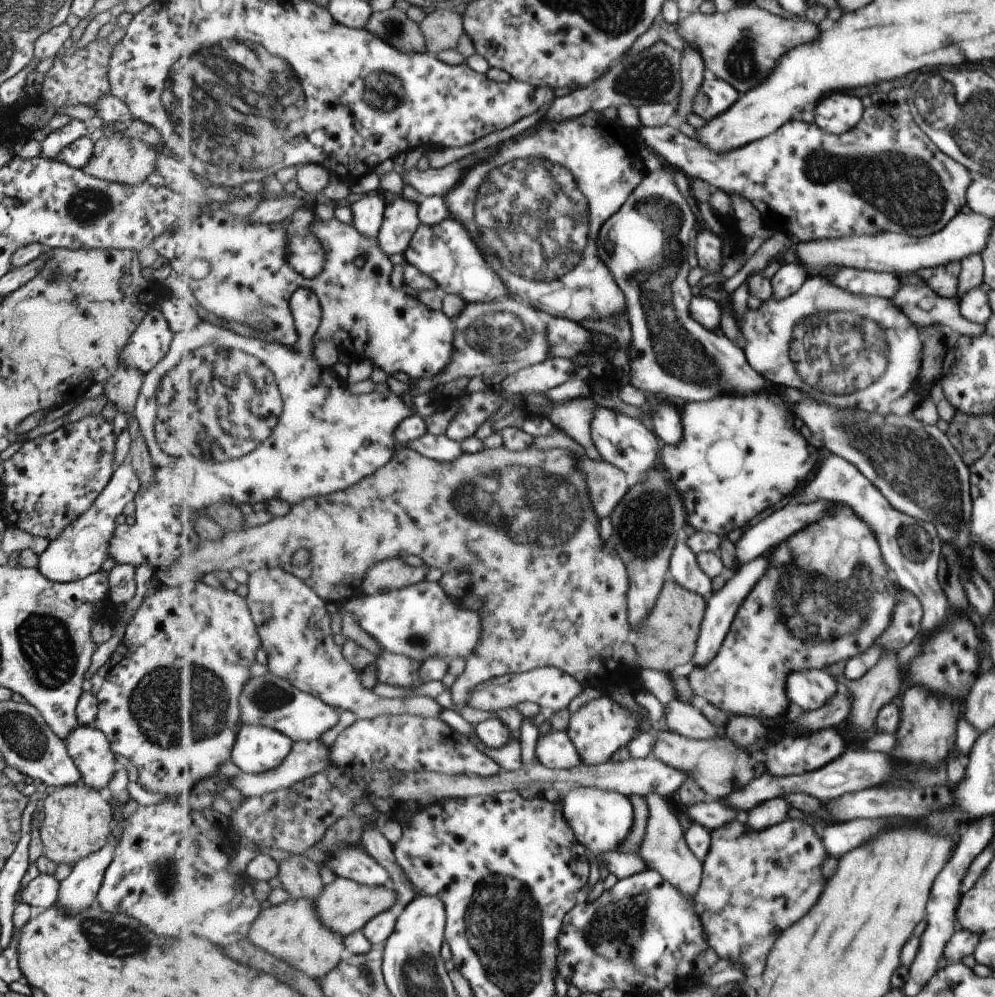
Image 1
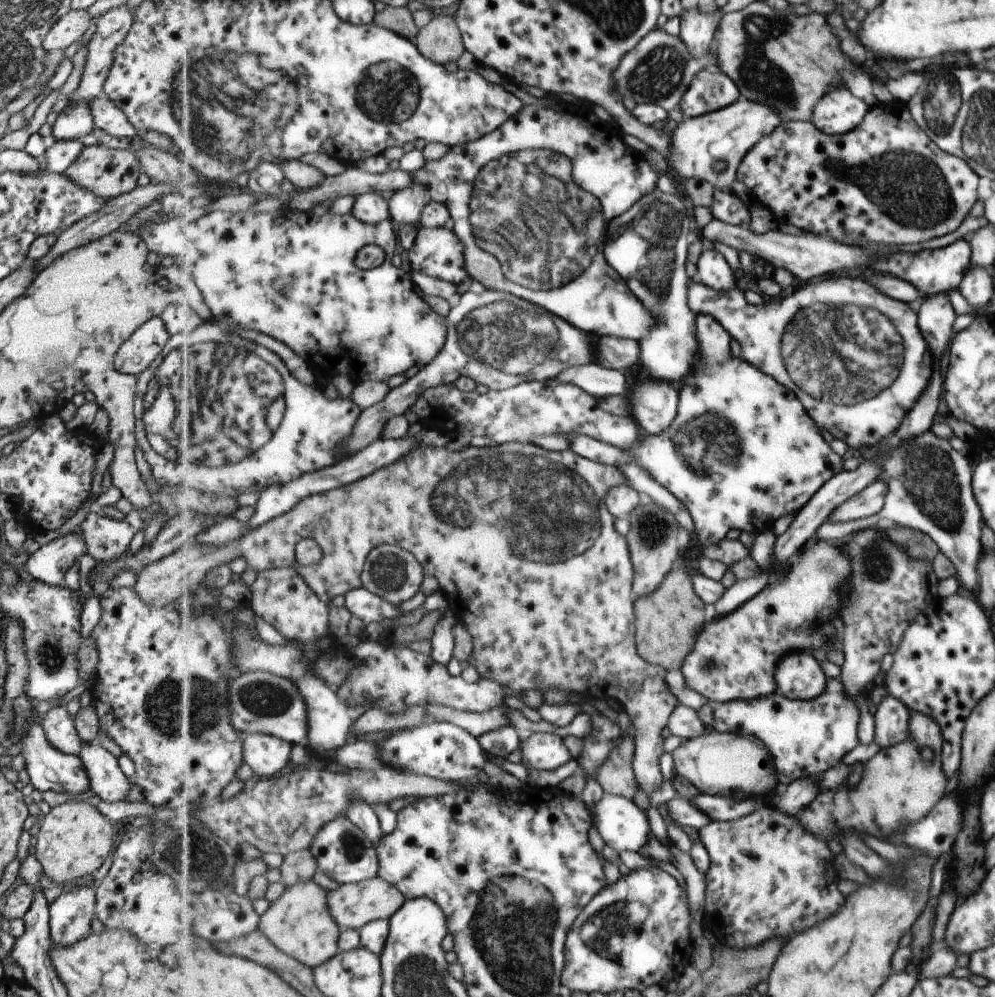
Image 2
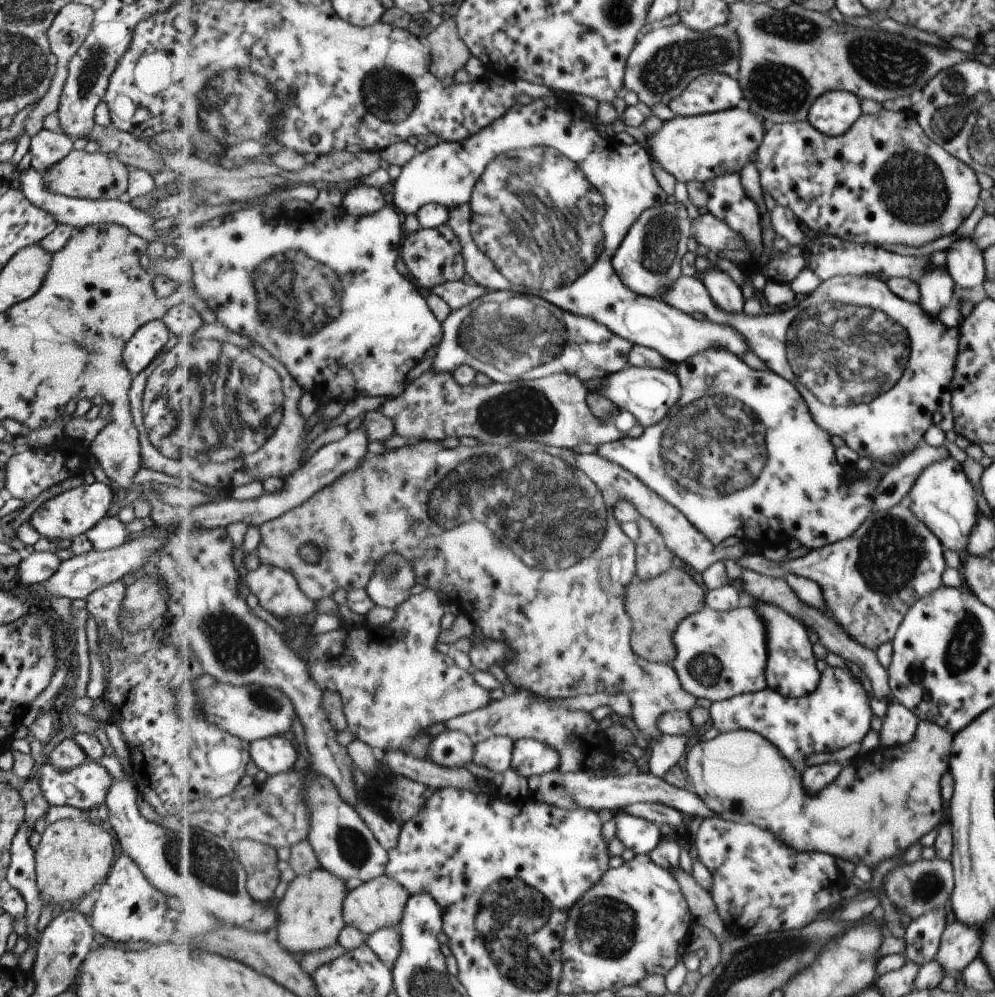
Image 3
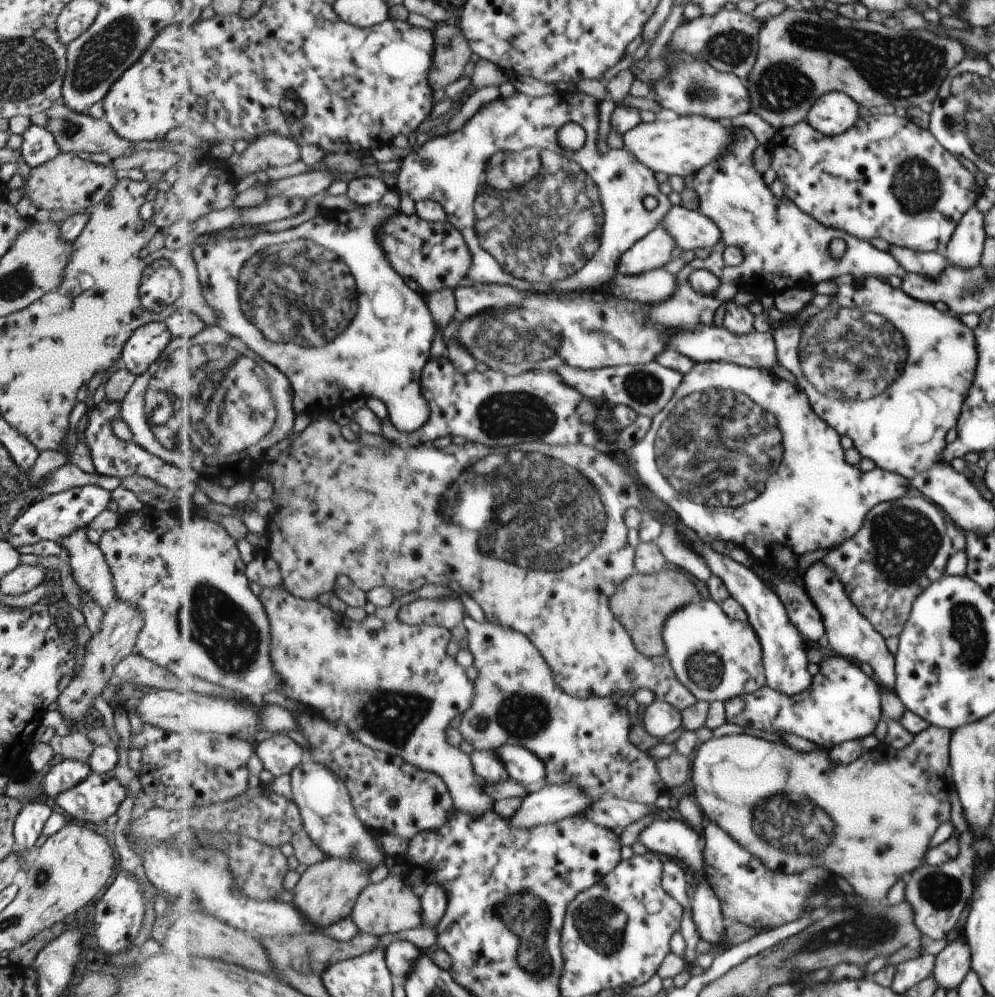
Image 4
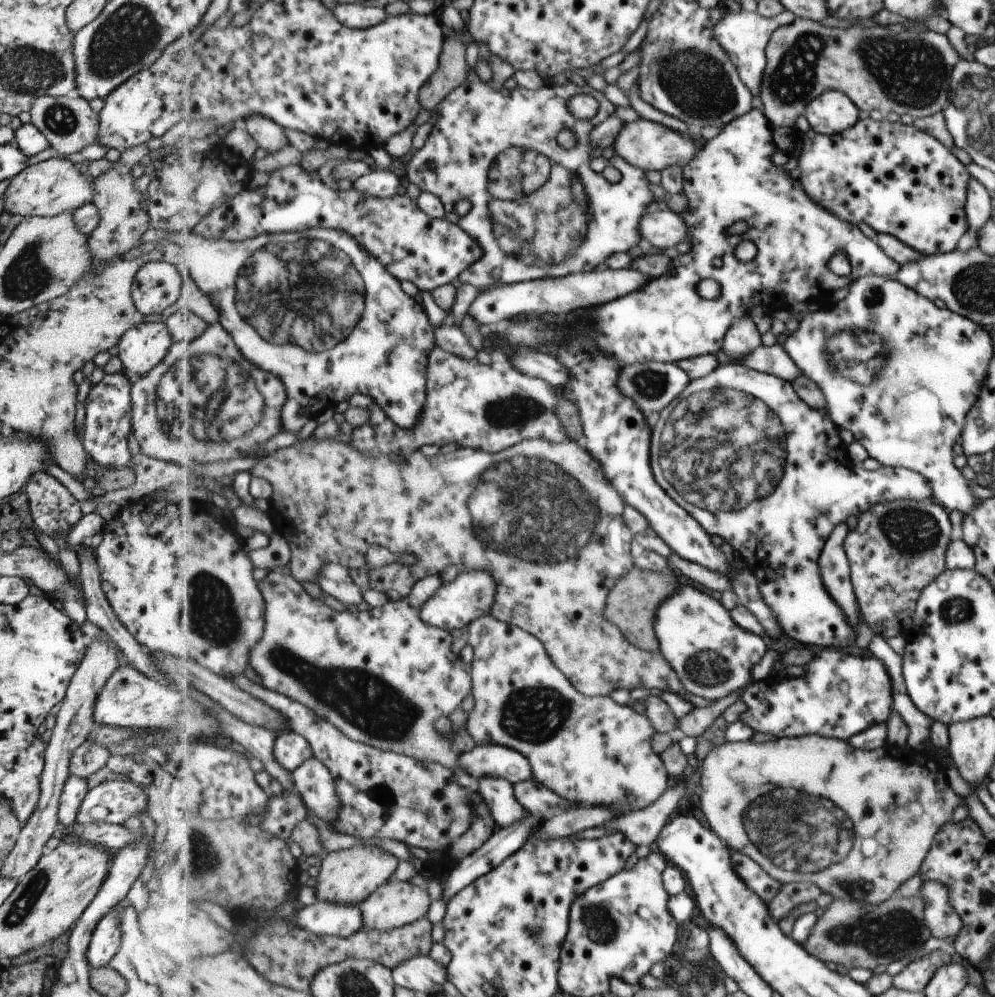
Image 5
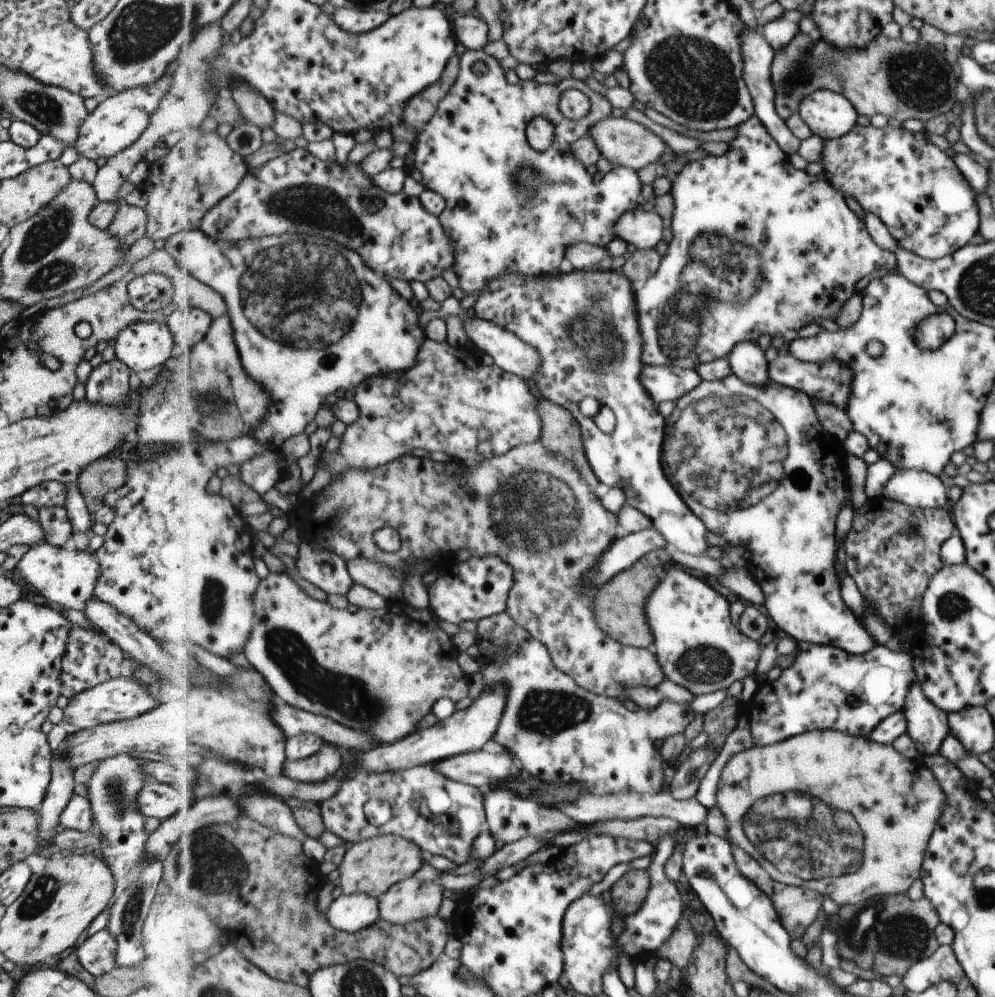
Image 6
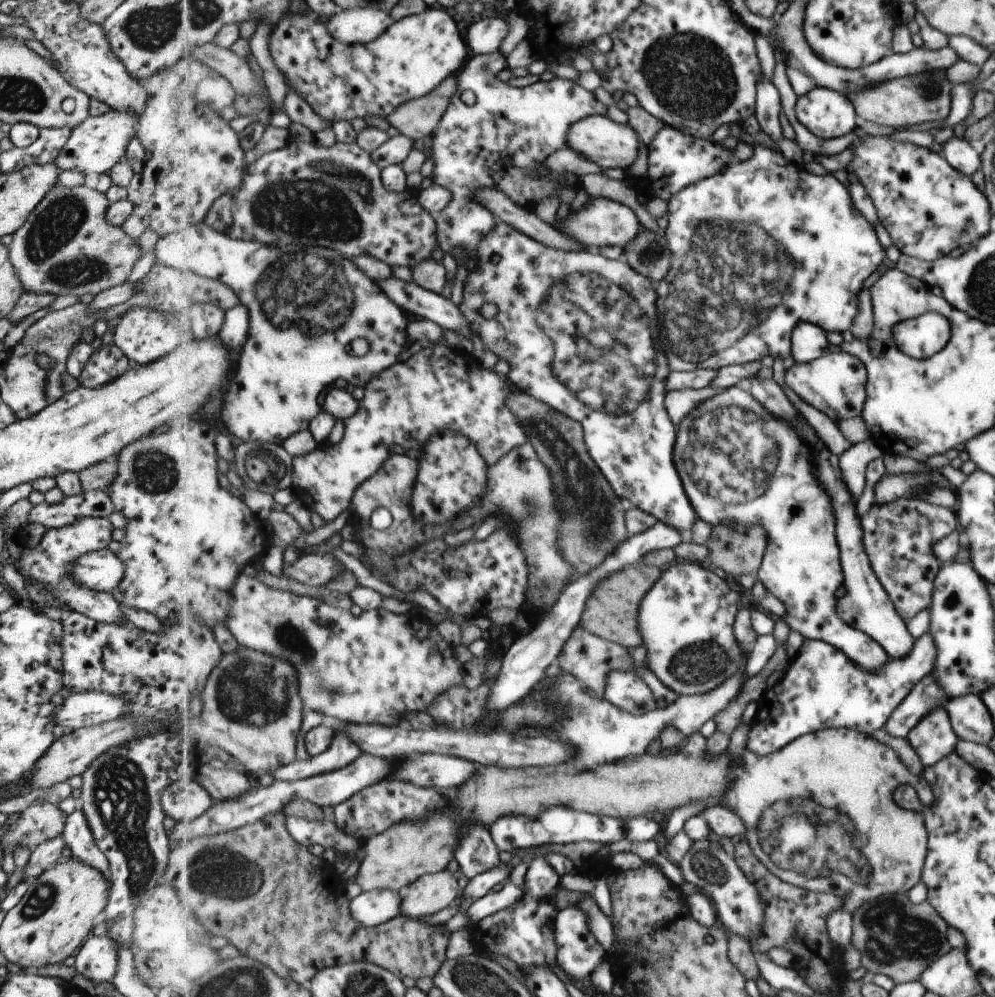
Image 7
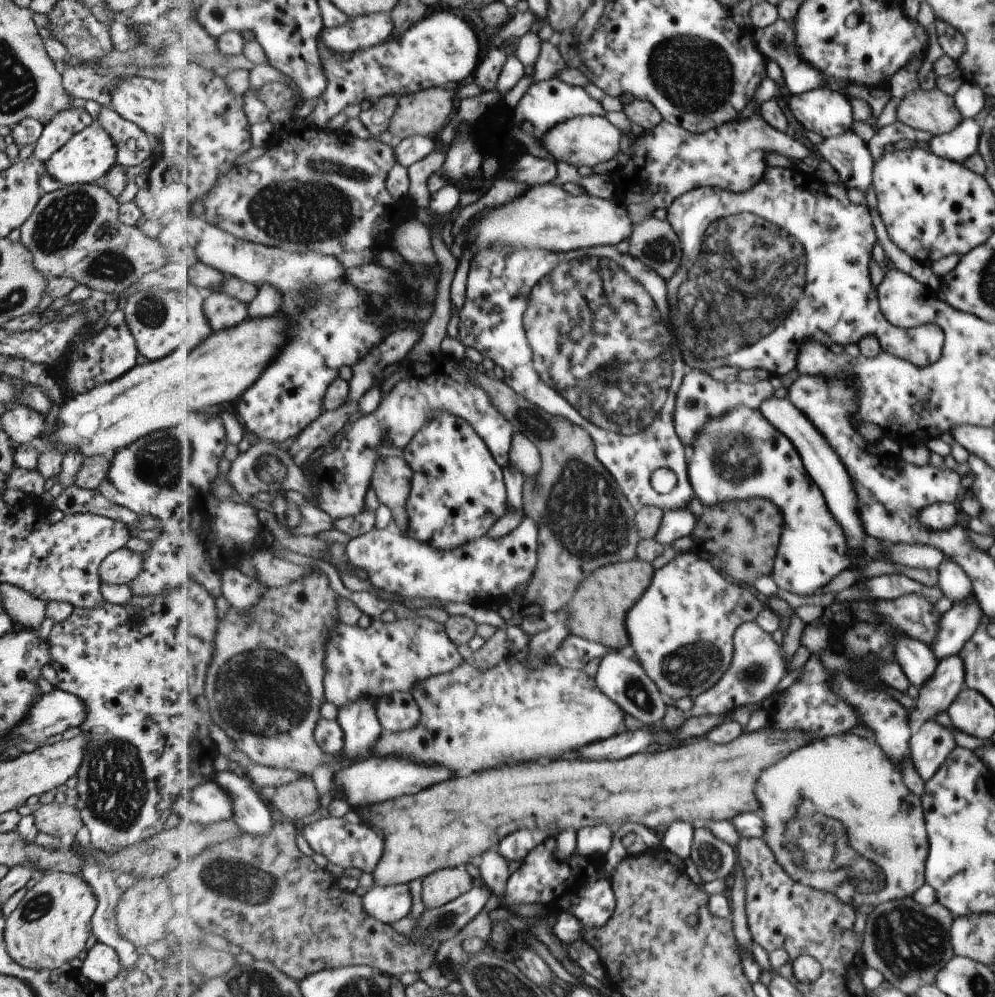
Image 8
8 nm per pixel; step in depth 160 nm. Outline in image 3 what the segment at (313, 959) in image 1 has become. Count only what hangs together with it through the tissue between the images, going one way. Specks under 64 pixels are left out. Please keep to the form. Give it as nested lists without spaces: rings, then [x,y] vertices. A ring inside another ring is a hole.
[[[322,866],[309,874],[296,875],[289,882],[277,906],[280,922],[273,936],[290,952],[311,951],[337,944],[341,940],[344,928],[348,926],[344,915],[344,904],[348,894],[345,880]]]

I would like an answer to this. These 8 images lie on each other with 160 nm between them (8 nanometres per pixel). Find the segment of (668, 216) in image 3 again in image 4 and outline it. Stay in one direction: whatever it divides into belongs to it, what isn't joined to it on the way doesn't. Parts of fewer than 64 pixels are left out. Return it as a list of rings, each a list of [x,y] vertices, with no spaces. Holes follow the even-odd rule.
[[[661,224],[624,252],[618,270],[623,274],[633,276],[664,268],[671,261],[671,252],[676,246],[676,240]]]

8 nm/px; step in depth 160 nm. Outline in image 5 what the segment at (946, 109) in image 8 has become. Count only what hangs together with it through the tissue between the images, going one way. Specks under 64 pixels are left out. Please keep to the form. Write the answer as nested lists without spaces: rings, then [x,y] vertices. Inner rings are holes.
[[[797,17],[791,24],[787,26],[779,27],[773,33],[766,53],[768,65],[765,69],[765,74],[763,77],[760,100],[763,105],[765,116],[768,117],[773,128],[794,128],[797,118],[799,118],[801,114],[805,115],[808,104],[827,91],[843,91],[845,96],[851,98],[852,103],[856,105],[857,108],[865,110],[865,112],[871,112],[871,110],[878,110],[882,114],[896,112],[899,116],[901,114],[909,114],[909,116],[911,116],[913,119],[929,116],[935,113],[941,113],[945,106],[947,106],[949,103],[949,100],[952,98],[952,68],[960,60],[960,56],[957,54],[957,52],[955,52],[955,50],[953,50],[953,48],[951,48],[946,35],[936,33],[935,31],[915,32],[915,30],[905,29],[902,32],[893,33],[893,31],[890,31],[887,27],[866,28],[865,26],[859,24],[852,24],[849,26],[849,28],[828,28],[823,26],[823,24],[819,24],[819,21],[804,19],[801,17]],[[941,56],[947,56],[947,64],[943,64],[943,60],[941,60],[941,80],[939,80],[939,58],[941,58]]]

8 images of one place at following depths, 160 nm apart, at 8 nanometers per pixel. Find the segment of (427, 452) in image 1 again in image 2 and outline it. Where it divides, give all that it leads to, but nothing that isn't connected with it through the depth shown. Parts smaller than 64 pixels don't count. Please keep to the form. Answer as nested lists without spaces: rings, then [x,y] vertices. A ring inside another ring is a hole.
[[[413,437],[405,440],[381,438],[370,444],[366,449],[356,452],[355,456],[351,455],[341,462],[329,466],[329,468],[323,468],[323,470],[318,470],[317,472],[305,473],[303,476],[288,483],[272,484],[271,487],[266,488],[260,495],[259,501],[255,506],[255,514],[250,520],[250,530],[254,531],[266,522],[289,512],[304,498],[339,488],[339,486],[347,486],[351,482],[355,482],[355,480],[365,478],[373,474],[376,470],[397,462],[402,456],[413,451],[417,445],[421,445],[421,443],[415,442]]]

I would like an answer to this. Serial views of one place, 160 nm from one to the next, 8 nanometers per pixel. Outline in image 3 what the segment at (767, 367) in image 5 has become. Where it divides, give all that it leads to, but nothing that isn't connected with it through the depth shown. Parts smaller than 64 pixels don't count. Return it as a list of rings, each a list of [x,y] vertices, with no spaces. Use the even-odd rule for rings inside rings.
[[[553,95],[534,99],[530,104],[513,105],[500,119],[466,139],[442,140],[434,147],[420,147],[415,158],[401,167],[393,184],[392,198],[403,216],[416,215],[427,203],[437,203],[450,209],[450,224],[462,240],[465,272],[476,284],[489,291],[537,295],[565,310],[593,317],[619,338],[658,350],[677,366],[710,349],[725,349],[743,358],[749,350],[752,351],[752,346],[748,338],[733,325],[719,324],[709,319],[697,320],[661,299],[633,292],[613,266],[613,257],[641,215],[669,200],[653,174],[652,159],[648,150],[639,143],[626,146],[617,142],[614,136],[603,138],[587,112],[583,122],[583,106],[575,104],[573,98],[569,100],[567,117],[567,100]],[[515,158],[519,162],[515,162]],[[515,174],[519,180],[513,186]],[[537,220],[539,224],[535,226]],[[545,222],[549,222],[551,228],[547,228]]]

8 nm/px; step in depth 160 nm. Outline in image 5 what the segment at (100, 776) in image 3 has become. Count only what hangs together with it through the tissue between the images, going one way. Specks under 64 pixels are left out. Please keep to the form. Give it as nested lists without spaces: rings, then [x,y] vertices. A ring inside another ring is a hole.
[[[103,781],[86,792],[79,805],[77,823],[113,823],[121,825],[129,816],[145,812],[146,790],[140,785],[125,781]]]

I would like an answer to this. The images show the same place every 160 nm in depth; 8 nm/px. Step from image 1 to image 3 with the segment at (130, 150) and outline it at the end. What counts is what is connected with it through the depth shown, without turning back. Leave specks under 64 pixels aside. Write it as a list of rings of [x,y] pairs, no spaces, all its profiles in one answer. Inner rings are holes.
[[[71,151],[57,164],[40,173],[47,191],[74,199],[123,199],[127,186],[126,166],[116,158],[96,151],[88,154],[85,151]]]

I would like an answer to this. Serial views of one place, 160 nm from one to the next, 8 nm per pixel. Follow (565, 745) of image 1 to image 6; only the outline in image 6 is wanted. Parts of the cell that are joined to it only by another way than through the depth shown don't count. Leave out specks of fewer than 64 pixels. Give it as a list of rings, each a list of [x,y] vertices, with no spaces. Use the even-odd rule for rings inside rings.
[[[493,739],[485,743],[483,750],[469,751],[467,754],[459,754],[446,758],[433,764],[443,776],[449,776],[457,782],[473,784],[477,788],[489,788],[489,784],[503,782],[515,774],[519,774],[519,768],[515,766],[515,760],[503,745]]]

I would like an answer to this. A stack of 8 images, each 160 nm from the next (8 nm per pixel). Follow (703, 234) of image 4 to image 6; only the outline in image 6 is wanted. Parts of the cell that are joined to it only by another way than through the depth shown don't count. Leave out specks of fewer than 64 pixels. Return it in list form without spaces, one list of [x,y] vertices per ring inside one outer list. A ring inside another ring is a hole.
[[[639,206],[625,211],[617,219],[614,234],[636,249],[650,249],[663,241],[666,225],[667,222],[650,206]]]

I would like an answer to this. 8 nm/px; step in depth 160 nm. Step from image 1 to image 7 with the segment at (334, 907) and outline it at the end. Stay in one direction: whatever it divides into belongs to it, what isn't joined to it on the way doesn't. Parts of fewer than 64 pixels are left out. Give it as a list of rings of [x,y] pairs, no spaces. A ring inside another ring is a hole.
[[[447,869],[422,876],[410,886],[409,896],[404,898],[402,914],[414,919],[431,916],[457,903],[462,893],[457,876]]]

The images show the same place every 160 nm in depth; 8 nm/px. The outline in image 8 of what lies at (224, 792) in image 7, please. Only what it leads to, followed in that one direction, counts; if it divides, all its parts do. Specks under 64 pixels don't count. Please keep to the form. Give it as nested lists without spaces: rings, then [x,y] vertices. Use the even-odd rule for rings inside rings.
[[[233,771],[218,773],[216,780],[234,798],[234,818],[243,833],[268,835],[274,827],[273,816],[255,792],[249,777],[237,776]]]

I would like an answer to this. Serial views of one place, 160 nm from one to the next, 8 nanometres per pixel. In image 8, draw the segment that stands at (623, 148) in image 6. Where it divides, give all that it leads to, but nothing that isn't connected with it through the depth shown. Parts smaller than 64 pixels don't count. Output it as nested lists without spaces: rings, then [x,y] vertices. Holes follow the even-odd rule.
[[[585,115],[559,123],[557,127],[545,133],[541,146],[552,156],[551,160],[560,160],[572,165],[597,166],[599,162],[609,162],[621,157],[621,130],[613,126],[605,116]]]

